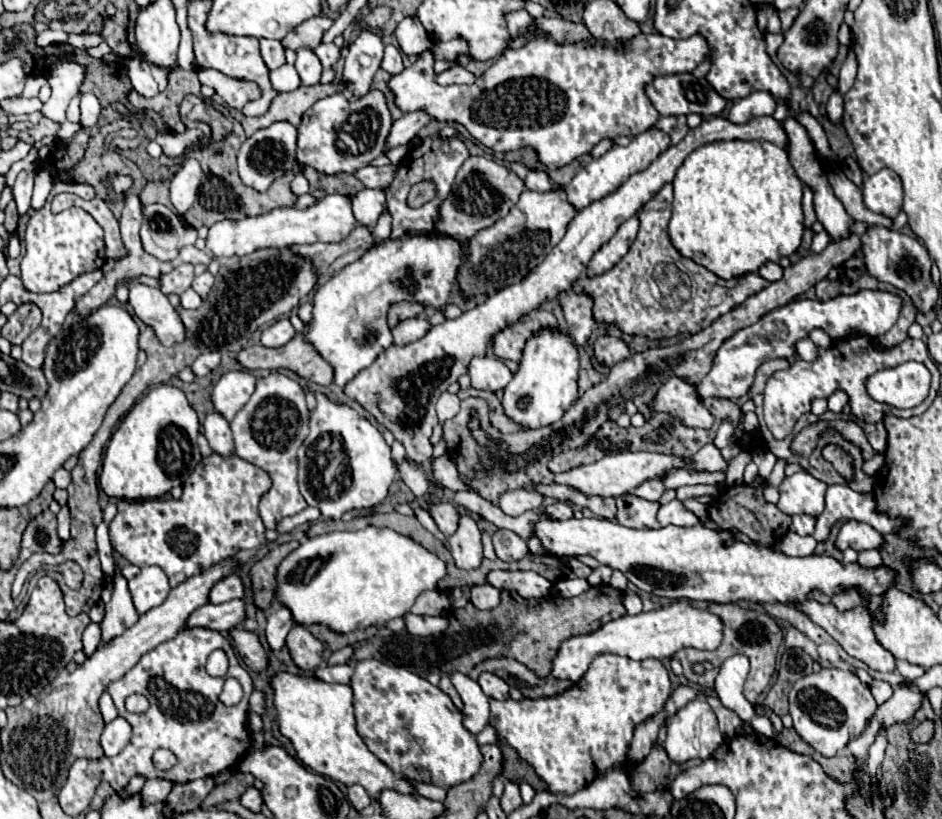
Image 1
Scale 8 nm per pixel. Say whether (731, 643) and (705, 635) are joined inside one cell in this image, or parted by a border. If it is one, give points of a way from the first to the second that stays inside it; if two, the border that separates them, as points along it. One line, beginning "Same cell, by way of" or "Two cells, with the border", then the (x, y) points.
Two cells, with the border (698, 650), (714, 651), (720, 646), (723, 638), (723, 624), (720, 617), (712, 614), (712, 611), (708, 609)

